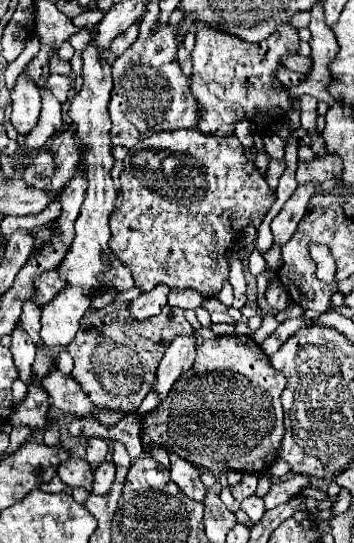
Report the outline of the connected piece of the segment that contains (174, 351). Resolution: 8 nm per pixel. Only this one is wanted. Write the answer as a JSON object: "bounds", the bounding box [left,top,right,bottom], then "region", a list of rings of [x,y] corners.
{"bounds":[152,336,196,402],"region":[[[178,336],[172,340],[168,350],[164,352],[164,358],[160,360],[156,368],[156,380],[152,384],[152,390],[160,396],[160,402],[168,396],[172,384],[178,380],[182,372],[186,372],[196,356],[196,336]]]}

